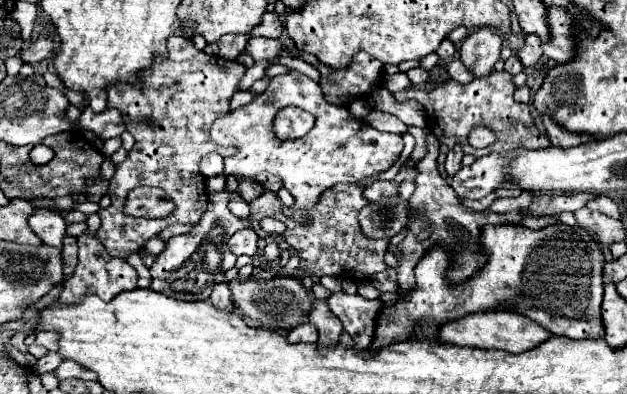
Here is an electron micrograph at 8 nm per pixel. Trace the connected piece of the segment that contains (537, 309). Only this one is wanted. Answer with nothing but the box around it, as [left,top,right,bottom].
[372,223,604,349]

